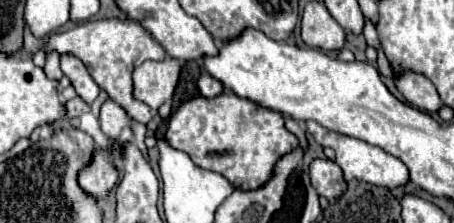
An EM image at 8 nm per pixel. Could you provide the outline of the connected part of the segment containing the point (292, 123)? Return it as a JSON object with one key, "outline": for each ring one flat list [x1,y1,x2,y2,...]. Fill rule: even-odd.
{"outline":[[286,117,286,129,298,137,298,141,300,141,300,147,302,147,302,149,308,149,306,129,304,129,304,125,302,125,300,121,296,121,296,119,292,119,292,117]]}

